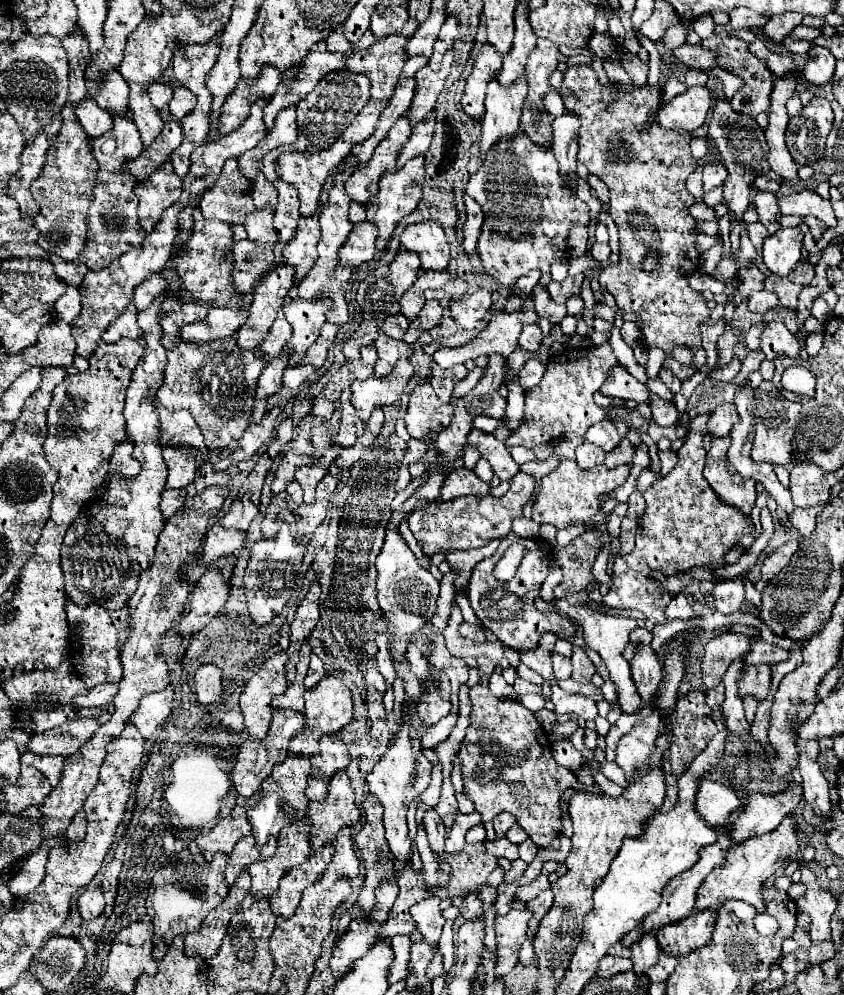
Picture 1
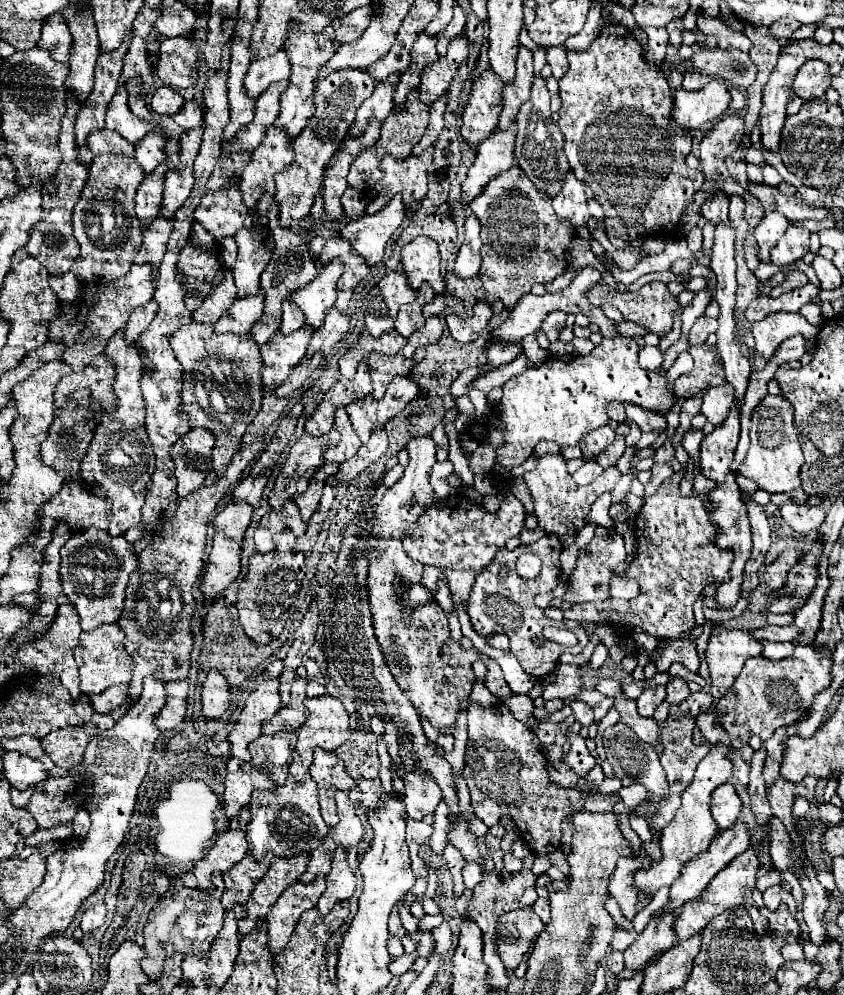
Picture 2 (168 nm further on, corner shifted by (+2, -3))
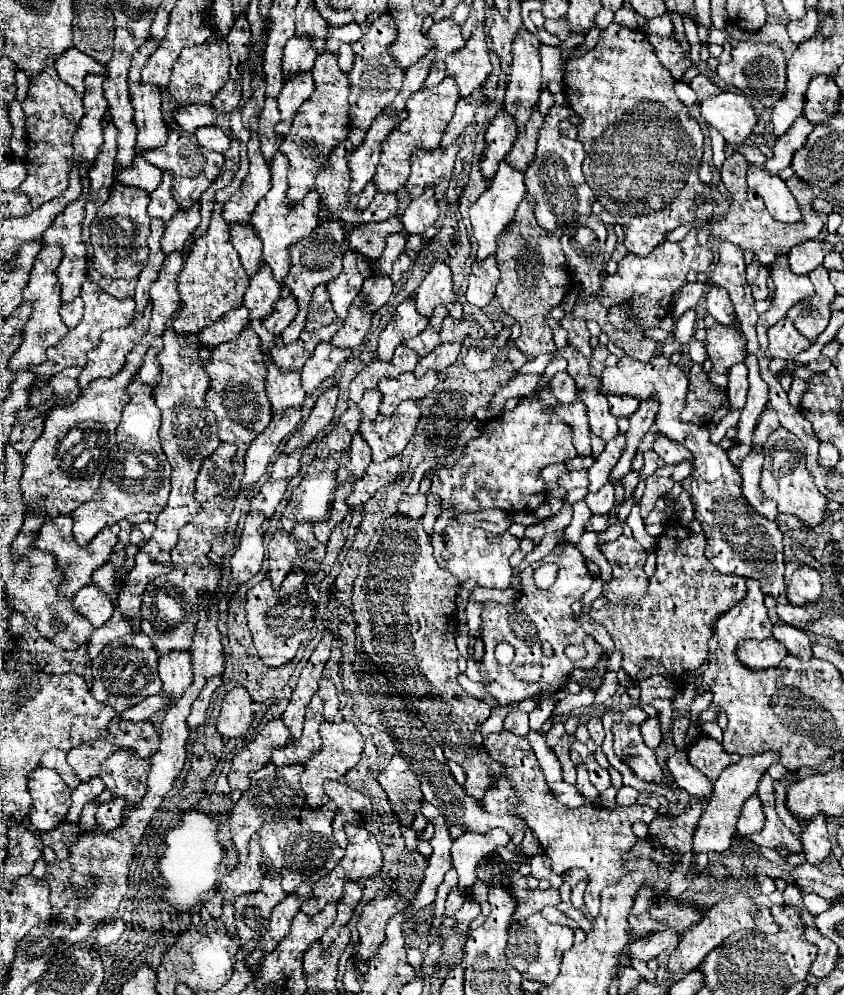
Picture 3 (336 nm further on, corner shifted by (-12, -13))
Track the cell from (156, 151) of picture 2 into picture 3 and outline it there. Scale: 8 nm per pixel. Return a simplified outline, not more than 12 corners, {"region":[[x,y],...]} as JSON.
{"region":[[163,174],[151,194],[151,218],[167,222],[179,210],[171,196],[173,176]]}

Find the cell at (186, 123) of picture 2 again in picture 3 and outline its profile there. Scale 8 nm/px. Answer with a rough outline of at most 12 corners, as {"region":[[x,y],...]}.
{"region":[[217,126],[199,128],[197,142],[225,154],[231,138]]}

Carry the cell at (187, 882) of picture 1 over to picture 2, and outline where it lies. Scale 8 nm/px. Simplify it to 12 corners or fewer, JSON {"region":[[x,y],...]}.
{"region":[[181,886],[153,906],[149,978],[173,952],[205,954],[223,926],[213,890]]}

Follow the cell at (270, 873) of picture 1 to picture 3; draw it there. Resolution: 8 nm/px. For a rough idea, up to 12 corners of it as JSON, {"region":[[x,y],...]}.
{"region":[[289,894],[273,908],[261,956],[289,934],[303,898]]}

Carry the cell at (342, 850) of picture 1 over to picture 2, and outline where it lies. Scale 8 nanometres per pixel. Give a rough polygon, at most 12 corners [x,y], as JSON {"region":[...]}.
{"region":[[339,846],[333,854],[327,890],[317,908],[327,914],[335,902],[351,898],[355,874],[347,852]]}

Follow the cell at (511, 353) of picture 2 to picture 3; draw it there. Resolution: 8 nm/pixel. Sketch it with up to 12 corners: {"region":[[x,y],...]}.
{"region":[[531,196],[499,236],[495,296],[517,348],[557,350],[545,316],[571,290],[559,244]]}

